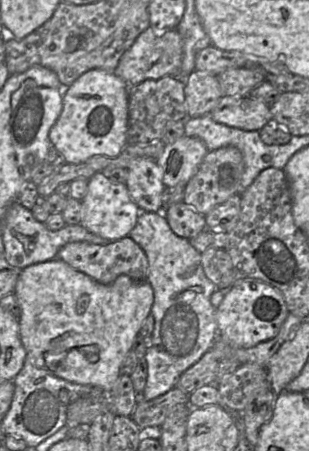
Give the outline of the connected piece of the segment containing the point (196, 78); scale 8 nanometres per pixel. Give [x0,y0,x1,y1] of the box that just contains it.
[184,70,223,118]

